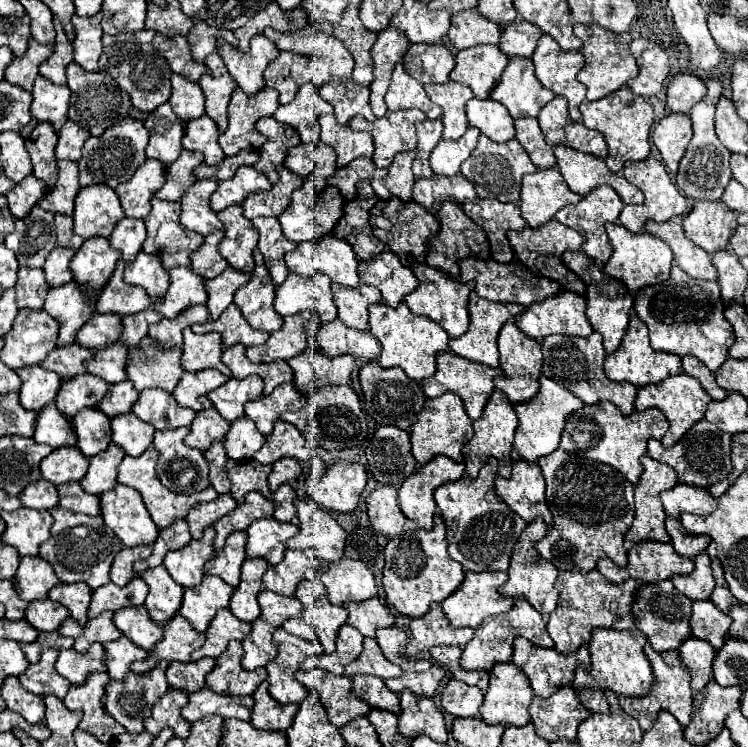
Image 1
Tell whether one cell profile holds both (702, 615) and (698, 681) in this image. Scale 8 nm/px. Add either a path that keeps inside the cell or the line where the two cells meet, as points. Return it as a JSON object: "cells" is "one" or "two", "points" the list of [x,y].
{"cells":"two","points":[[691,635],[694,638],[709,642],[716,651]]}

